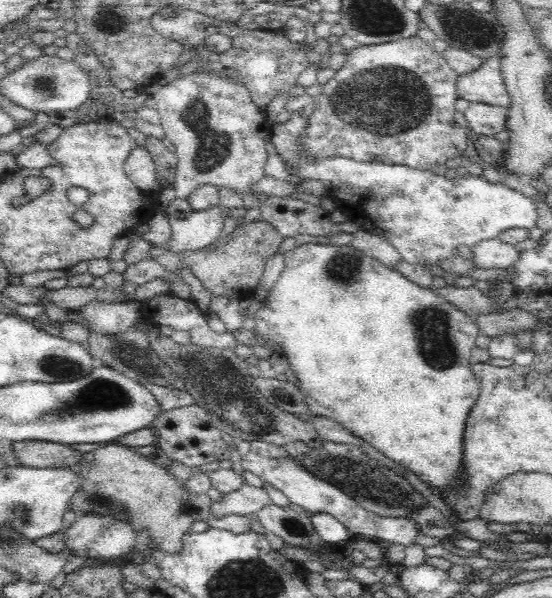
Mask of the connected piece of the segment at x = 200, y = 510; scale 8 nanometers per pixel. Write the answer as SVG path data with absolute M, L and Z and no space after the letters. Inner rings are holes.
M120 444L105 445L93 453L85 453L85 457L75 468L84 477L81 489L70 499L78 516L86 512L97 512L113 514L119 520L129 518L134 531L148 530L149 540L167 553L181 551L181 539L189 532L191 525L207 520L212 513L213 501L207 494L187 492L173 474L169 474L136 449Z

